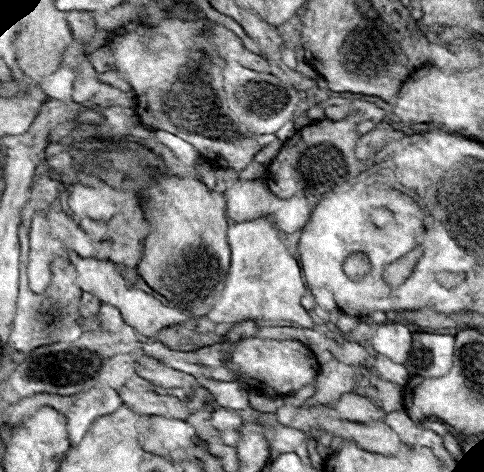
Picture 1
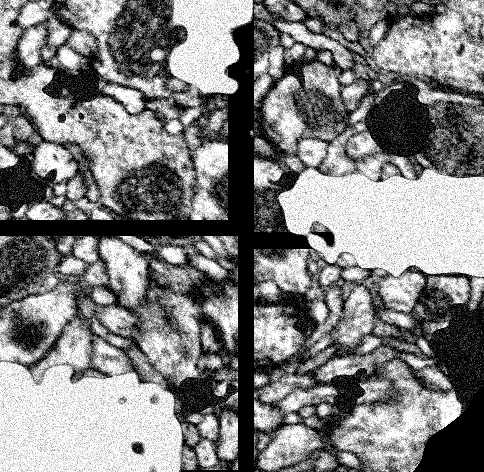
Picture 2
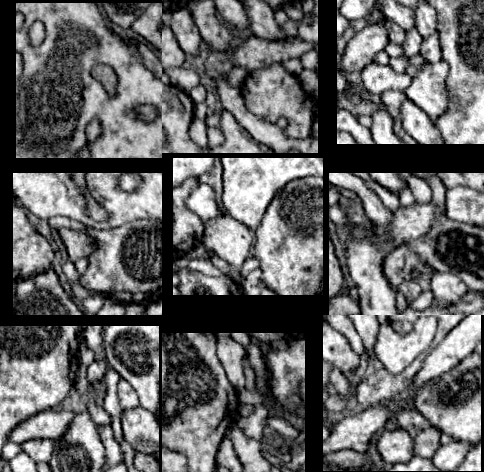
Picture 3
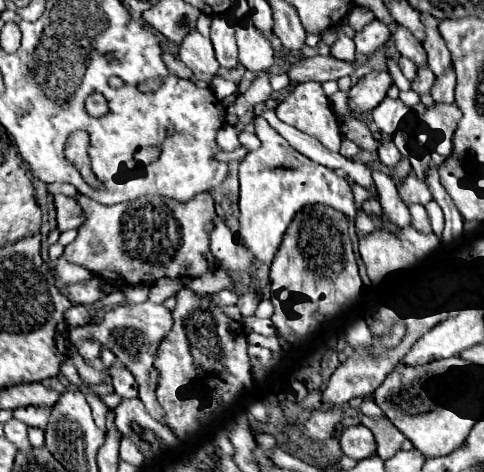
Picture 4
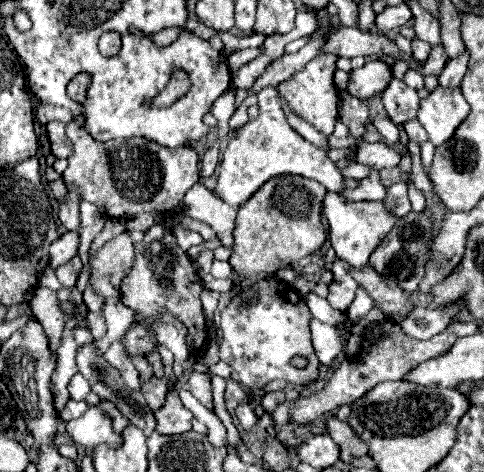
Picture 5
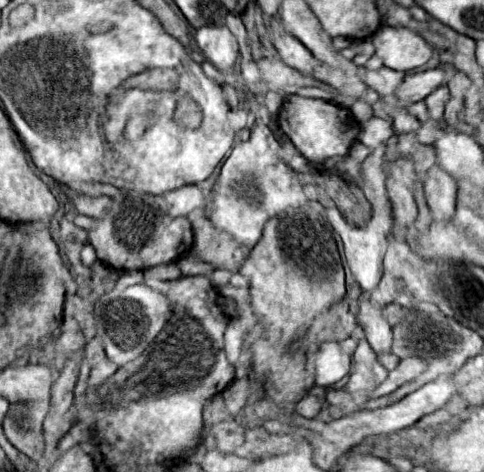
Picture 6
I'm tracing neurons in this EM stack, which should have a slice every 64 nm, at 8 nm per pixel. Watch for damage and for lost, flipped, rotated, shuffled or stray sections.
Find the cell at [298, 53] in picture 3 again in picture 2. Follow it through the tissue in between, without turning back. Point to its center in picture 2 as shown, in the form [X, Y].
[359, 314]

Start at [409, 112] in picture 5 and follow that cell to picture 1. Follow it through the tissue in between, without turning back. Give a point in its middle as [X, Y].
[224, 419]

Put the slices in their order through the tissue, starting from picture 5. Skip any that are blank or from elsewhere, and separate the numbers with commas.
5, 4, 3, 1, 6, 2

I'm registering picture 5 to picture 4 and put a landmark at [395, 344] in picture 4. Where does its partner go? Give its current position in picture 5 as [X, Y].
[384, 367]

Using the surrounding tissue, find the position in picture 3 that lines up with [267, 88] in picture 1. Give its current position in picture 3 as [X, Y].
[129, 359]

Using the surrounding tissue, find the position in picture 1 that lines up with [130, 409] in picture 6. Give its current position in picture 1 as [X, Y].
[183, 42]

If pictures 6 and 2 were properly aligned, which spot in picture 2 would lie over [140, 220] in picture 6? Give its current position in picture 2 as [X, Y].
[318, 117]

